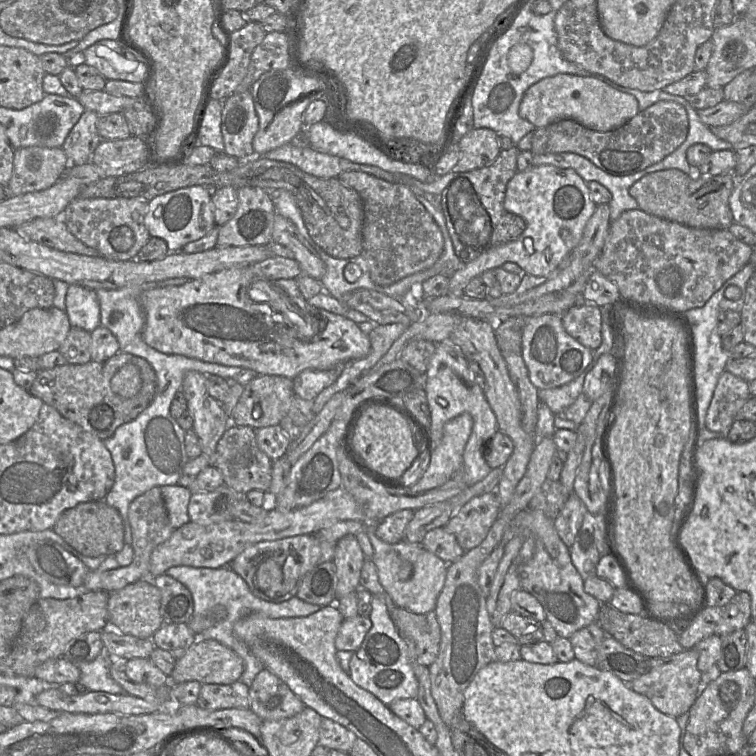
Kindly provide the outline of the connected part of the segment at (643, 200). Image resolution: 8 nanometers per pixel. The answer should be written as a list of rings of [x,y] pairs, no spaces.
[[[679,169],[649,173],[630,188],[638,209],[647,214],[698,229],[728,229],[733,221],[730,196],[735,186],[733,173],[719,175],[688,175]]]

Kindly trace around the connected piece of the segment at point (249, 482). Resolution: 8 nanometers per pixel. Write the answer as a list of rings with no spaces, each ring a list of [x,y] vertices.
[[[230,424],[217,443],[212,465],[221,472],[226,487],[246,494],[253,490],[268,491],[272,481],[272,464],[273,461],[257,445],[255,429]]]

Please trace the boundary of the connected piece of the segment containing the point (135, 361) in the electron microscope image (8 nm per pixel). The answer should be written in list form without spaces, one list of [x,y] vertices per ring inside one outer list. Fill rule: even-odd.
[[[119,351],[105,361],[91,360],[85,364],[66,363],[51,369],[41,369],[37,372],[29,391],[85,431],[105,440],[111,437],[118,427],[137,418],[151,404],[157,391],[157,378],[152,366],[145,359]],[[126,364],[135,365],[142,378],[140,391],[131,398],[121,397],[110,387],[112,377]]]

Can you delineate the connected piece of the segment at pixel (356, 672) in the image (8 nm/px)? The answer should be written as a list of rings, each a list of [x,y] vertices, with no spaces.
[[[372,595],[369,618],[372,626],[360,648],[352,655],[349,676],[356,685],[372,693],[387,706],[396,699],[416,698],[418,681],[408,661],[406,641],[390,618],[386,603],[377,595]]]

